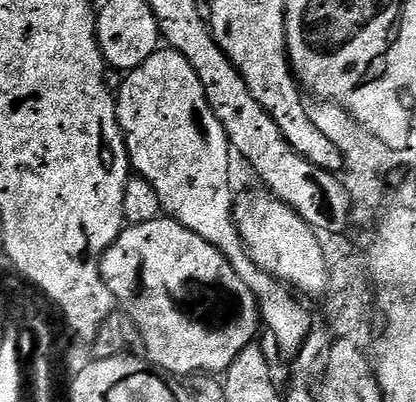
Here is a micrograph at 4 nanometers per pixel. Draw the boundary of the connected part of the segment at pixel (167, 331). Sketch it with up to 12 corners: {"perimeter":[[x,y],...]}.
{"perimeter":[[172,218],[99,262],[152,366],[222,375],[260,333],[229,260]]}

